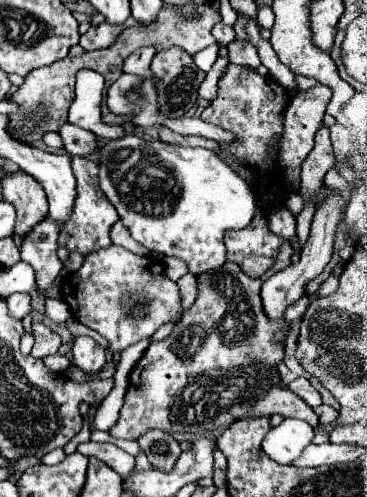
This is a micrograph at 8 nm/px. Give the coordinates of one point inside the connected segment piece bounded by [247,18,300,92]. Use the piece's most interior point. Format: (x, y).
(280, 73)

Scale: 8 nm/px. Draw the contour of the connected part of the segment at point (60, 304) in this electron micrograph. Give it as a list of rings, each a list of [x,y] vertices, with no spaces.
[[[49,298],[45,300],[45,310],[47,310],[47,316],[53,320],[53,322],[67,322],[69,318],[73,318],[73,312],[69,308],[69,304],[63,300],[63,298]]]

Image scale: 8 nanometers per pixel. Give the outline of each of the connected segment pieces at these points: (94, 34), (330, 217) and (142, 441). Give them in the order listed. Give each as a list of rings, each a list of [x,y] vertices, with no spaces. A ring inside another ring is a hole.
[[[130,16],[129,20],[125,24],[109,24],[109,22],[101,22],[101,24],[91,24],[91,28],[81,36],[81,46],[85,50],[95,50],[95,48],[107,48],[107,46],[113,46],[113,42],[117,40],[117,36],[129,28],[129,26],[135,26],[133,17]]]
[[[329,196],[315,212],[313,224],[311,224],[311,236],[307,240],[307,244],[301,250],[301,260],[297,264],[287,266],[285,270],[275,272],[269,280],[263,282],[261,286],[261,302],[263,302],[263,312],[267,318],[271,320],[283,320],[285,318],[285,310],[295,304],[299,298],[305,296],[305,288],[311,280],[315,280],[323,268],[329,264],[331,254],[333,254],[333,238],[335,238],[335,230],[337,224],[341,220],[341,208],[343,208],[343,198],[341,196]]]
[[[151,430],[151,432],[143,434],[137,442],[139,442],[141,450],[145,452],[145,456],[149,458],[153,468],[157,468],[161,472],[173,470],[179,454],[181,454],[181,448],[179,448],[179,442],[171,434],[161,432],[161,430]]]

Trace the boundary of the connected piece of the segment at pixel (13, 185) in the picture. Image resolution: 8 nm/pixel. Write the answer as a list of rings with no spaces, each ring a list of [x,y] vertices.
[[[15,172],[3,178],[3,200],[13,204],[17,210],[15,234],[25,238],[39,222],[45,220],[49,212],[49,204],[45,198],[45,190],[25,172]]]

